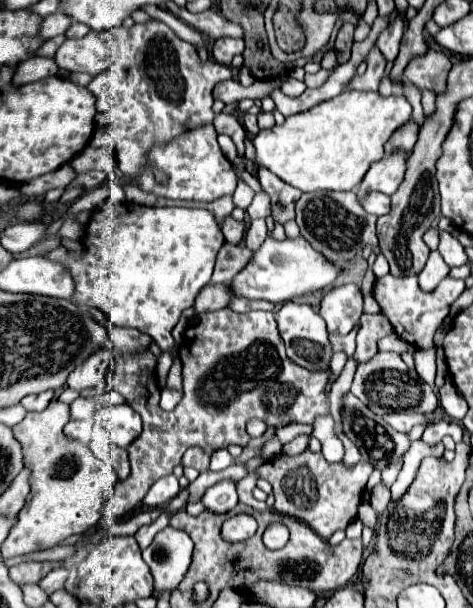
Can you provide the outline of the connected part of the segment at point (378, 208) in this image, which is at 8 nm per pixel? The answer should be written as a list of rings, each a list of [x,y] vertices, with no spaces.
[[[373,192],[373,194],[367,194],[361,202],[363,210],[367,210],[369,214],[375,214],[375,216],[383,216],[387,214],[387,210],[391,208],[391,198],[387,194],[381,194],[381,192]]]

